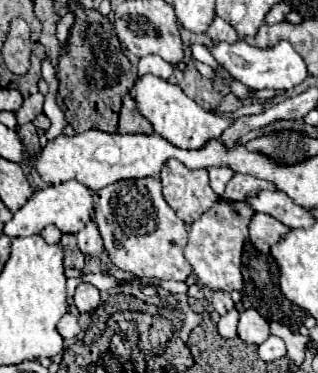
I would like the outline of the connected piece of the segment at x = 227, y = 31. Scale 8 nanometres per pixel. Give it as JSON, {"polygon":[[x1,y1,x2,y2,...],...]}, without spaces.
{"polygon":[[215,16,213,24,209,26,207,36,213,42,229,42,229,44,233,44,233,42,239,40,239,36,235,34,235,28,229,22,223,22,223,18,219,18,219,16]]}

